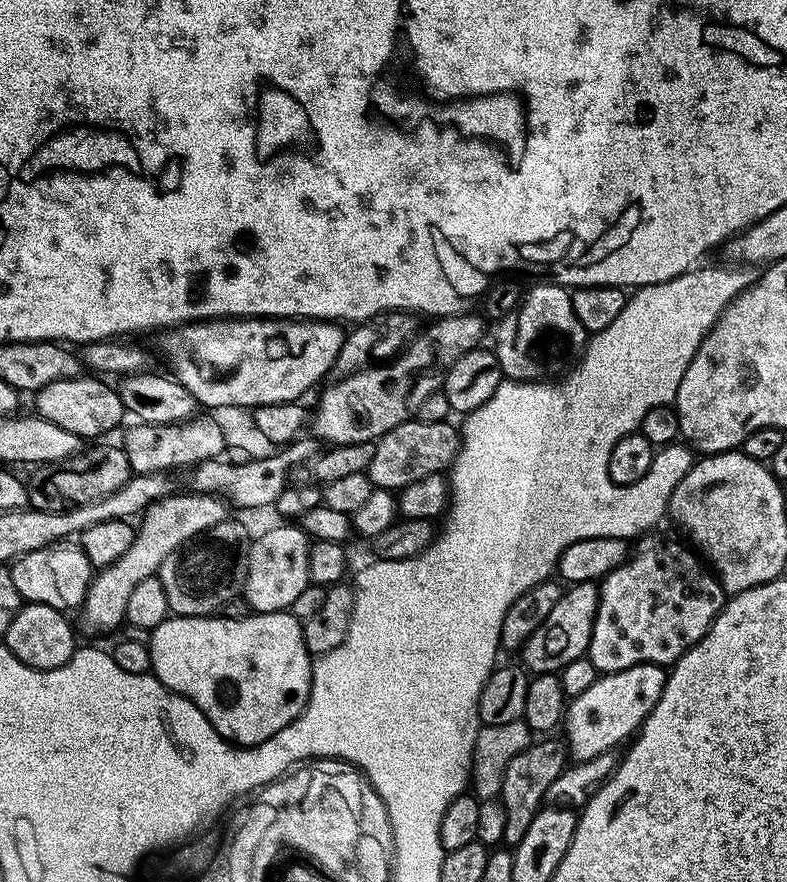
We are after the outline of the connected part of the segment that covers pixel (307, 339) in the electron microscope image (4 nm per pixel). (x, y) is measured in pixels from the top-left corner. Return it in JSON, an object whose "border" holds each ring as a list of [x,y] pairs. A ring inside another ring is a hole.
{"border":[[[217,318],[181,324],[165,331],[160,340],[160,352],[168,363],[167,371],[179,384],[194,394],[197,405],[208,410],[220,406],[236,406],[255,410],[271,404],[291,404],[299,401],[327,372],[336,366],[338,350],[346,335],[339,323],[307,318]]]}

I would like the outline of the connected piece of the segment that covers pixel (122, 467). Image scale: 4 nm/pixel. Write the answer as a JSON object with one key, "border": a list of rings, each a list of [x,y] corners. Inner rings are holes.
{"border":[[[104,444],[101,448],[82,450],[76,456],[63,460],[60,464],[41,464],[38,472],[48,484],[28,484],[28,502],[37,512],[67,512],[80,504],[90,504],[106,498],[122,486],[134,473],[126,458],[123,447]]]}

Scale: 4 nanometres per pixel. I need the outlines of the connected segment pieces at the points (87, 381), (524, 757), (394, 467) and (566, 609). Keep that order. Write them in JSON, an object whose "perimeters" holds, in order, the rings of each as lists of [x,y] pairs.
{"perimeters":[[[[81,374],[78,378],[70,378],[62,382],[50,382],[50,386],[35,393],[35,411],[42,419],[54,422],[54,426],[62,426],[62,430],[70,430],[70,434],[78,434],[82,438],[104,436],[107,432],[114,431],[126,419],[124,403],[119,391],[108,384],[111,383],[92,374]]],[[[540,738],[528,745],[527,748],[515,754],[502,774],[502,780],[498,789],[498,800],[503,804],[506,814],[506,826],[503,843],[514,846],[522,842],[530,822],[534,822],[537,812],[545,803],[544,795],[550,790],[550,785],[558,774],[569,763],[568,749],[563,739]]],[[[409,418],[402,421],[398,426],[394,426],[394,430],[390,430],[385,436],[381,436],[379,440],[375,441],[374,458],[370,458],[370,466],[366,473],[373,488],[399,490],[410,486],[412,482],[418,482],[420,478],[447,473],[456,461],[456,456],[460,453],[461,429],[457,425],[455,428],[454,425],[447,424],[444,420],[416,419],[420,418]]],[[[595,583],[565,587],[554,610],[546,614],[546,622],[542,622],[525,642],[523,667],[532,674],[556,674],[570,662],[585,659],[599,601],[600,590]]]]}

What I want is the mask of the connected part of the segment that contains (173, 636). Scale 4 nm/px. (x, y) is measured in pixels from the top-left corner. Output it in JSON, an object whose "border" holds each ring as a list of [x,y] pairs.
{"border":[[[291,611],[258,612],[237,620],[226,618],[221,614],[214,616],[178,616],[172,614],[169,615],[167,620],[163,620],[157,628],[151,629],[149,636],[152,637],[147,637],[146,643],[152,663],[151,675],[159,678],[165,686],[177,692],[179,696],[185,696],[187,700],[192,700],[194,706],[198,706],[202,710],[202,714],[206,714],[206,718],[212,723],[214,730],[218,730],[221,738],[237,746],[254,748],[262,742],[266,742],[271,736],[278,734],[278,730],[290,726],[290,722],[294,722],[294,718],[308,704],[308,695],[312,689],[312,665],[314,660],[306,650],[303,623],[297,616],[293,616]]]}

